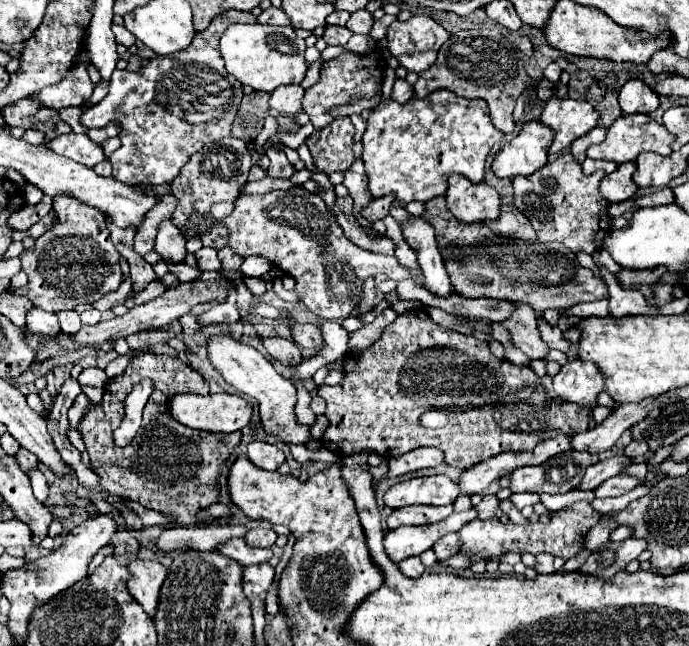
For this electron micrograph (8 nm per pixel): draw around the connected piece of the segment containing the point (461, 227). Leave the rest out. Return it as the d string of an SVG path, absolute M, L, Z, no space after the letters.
M444 195L426 203L422 219L436 229L438 251L444 259L454 291L462 297L524 301L530 303L534 311L544 311L548 307L572 307L582 301L608 297L606 283L600 277L594 277L590 269L580 267L576 255L566 251L562 243L522 241L512 237L504 239L492 233L486 223L458 223L458 219L454 219L446 209Z

